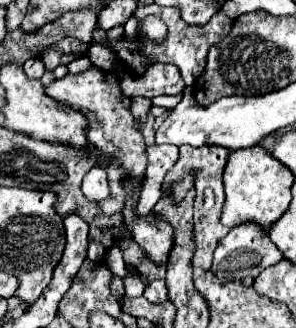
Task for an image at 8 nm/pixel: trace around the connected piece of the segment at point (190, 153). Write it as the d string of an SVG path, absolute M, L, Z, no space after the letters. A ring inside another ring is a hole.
M183 145L183 147L179 147L179 151L181 151L179 161L165 175L161 189L163 189L163 195L169 195L175 181L183 179L187 173L193 175L197 197L195 197L195 215L193 215L193 235L191 235L191 239L195 241L191 265L199 267L199 269L209 269L217 243L229 233L229 227L221 225L221 209L223 209L223 201L225 201L223 167L225 167L225 159L229 155L229 149L217 147L217 145L211 145L211 147L189 147L189 145Z

